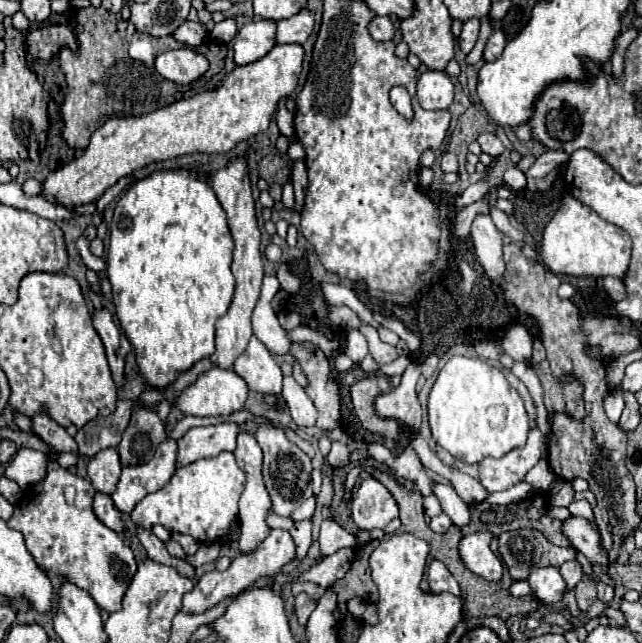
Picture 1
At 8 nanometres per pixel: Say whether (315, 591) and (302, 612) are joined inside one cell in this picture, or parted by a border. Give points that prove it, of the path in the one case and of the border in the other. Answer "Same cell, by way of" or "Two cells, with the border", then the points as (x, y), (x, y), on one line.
Two cells, with the border (294, 596), (297, 596), (299, 593), (307, 593), (312, 599), (314, 599), (317, 602)

